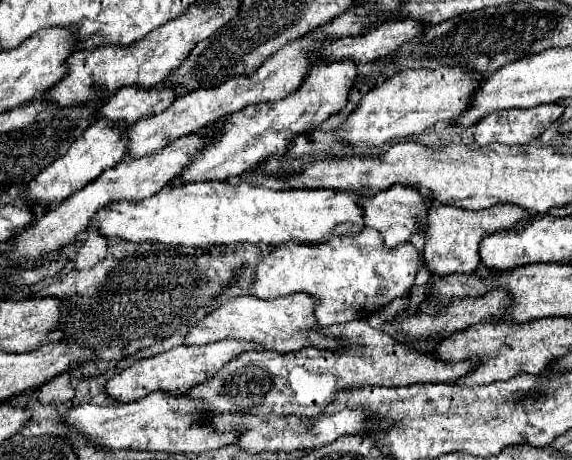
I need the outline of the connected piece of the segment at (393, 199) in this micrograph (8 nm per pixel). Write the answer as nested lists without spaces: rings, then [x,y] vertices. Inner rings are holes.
[[[395,184],[389,190],[375,194],[373,198],[361,198],[361,206],[365,208],[365,226],[379,230],[381,236],[385,238],[387,248],[405,244],[411,240],[413,234],[421,232],[421,236],[425,236],[425,222],[427,222],[431,202],[433,202],[433,196],[423,196],[419,194],[419,190],[411,186]]]

